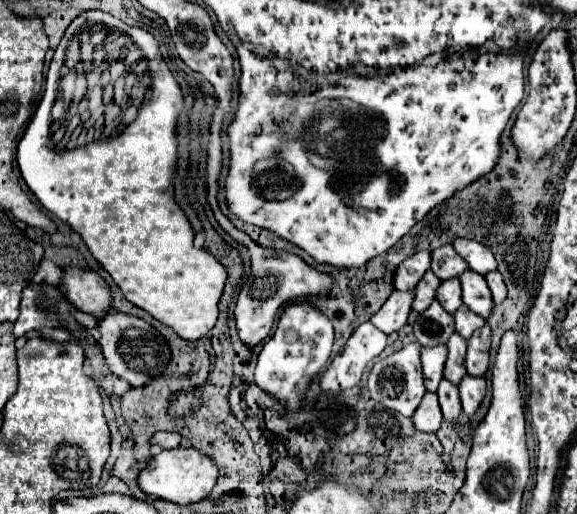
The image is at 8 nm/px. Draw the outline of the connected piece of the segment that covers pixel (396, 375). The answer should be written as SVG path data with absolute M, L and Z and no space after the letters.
M408 344L402 350L386 356L384 360L376 362L370 376L368 376L368 390L372 398L386 408L392 408L404 416L412 416L416 408L422 402L422 396L426 392L424 378L422 378L422 364L420 364L420 344Z

